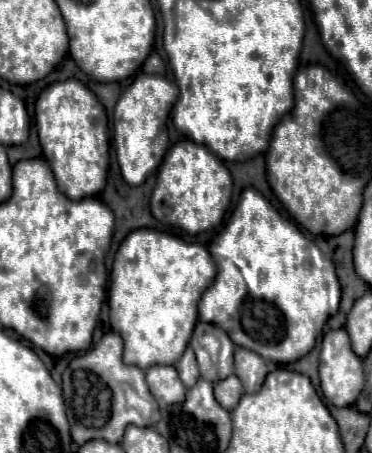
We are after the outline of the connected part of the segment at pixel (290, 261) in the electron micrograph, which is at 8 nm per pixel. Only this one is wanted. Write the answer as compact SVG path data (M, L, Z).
M245 189L231 213L231 221L209 251L217 265L217 277L199 301L201 321L223 327L235 345L263 353L263 359L273 363L293 363L315 347L317 333L339 309L341 288L332 261L301 233L297 223L275 211L257 189Z

